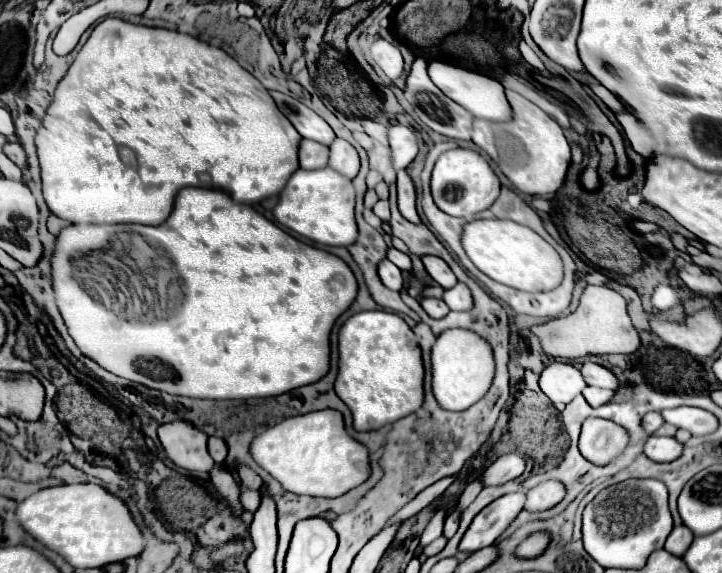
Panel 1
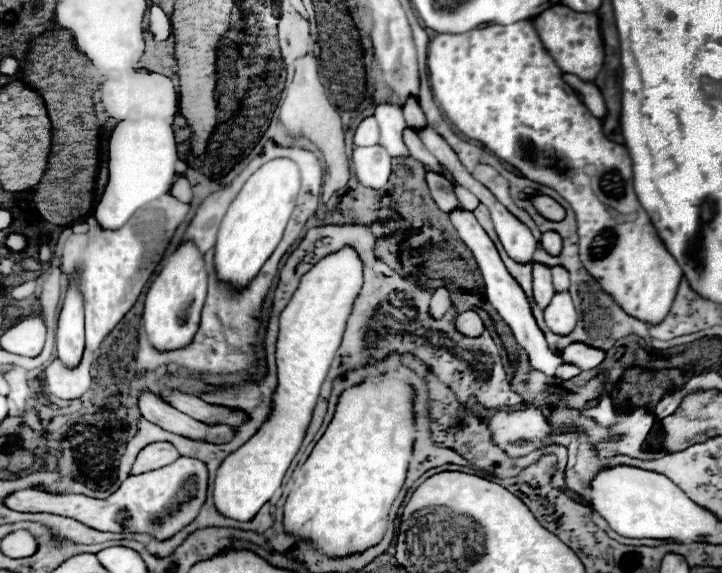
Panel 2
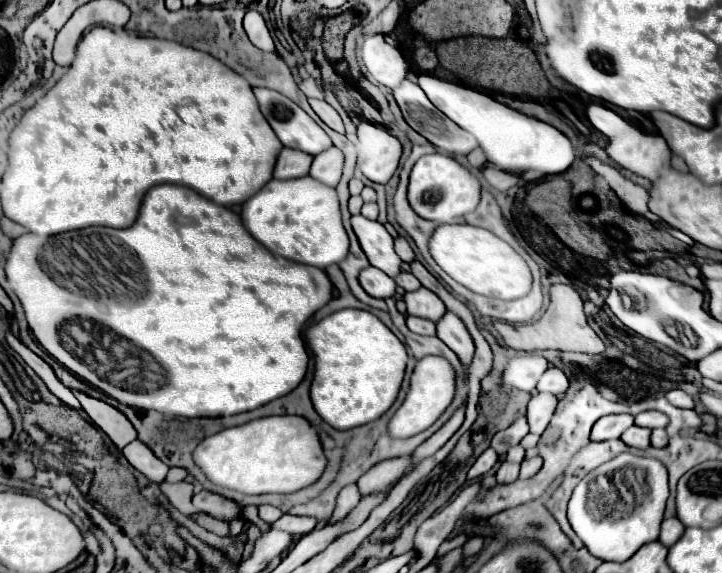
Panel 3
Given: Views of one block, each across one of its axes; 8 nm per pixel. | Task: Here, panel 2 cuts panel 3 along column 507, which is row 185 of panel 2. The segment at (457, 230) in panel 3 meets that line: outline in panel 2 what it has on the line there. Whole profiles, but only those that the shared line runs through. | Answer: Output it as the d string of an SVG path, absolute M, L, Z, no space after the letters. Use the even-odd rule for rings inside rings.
M274 158L262 164L242 186L238 196L230 202L226 216L222 218L216 246L214 266L220 280L234 286L244 286L262 268L264 260L272 254L280 242L284 228L294 210L300 190L300 170L290 158Z

